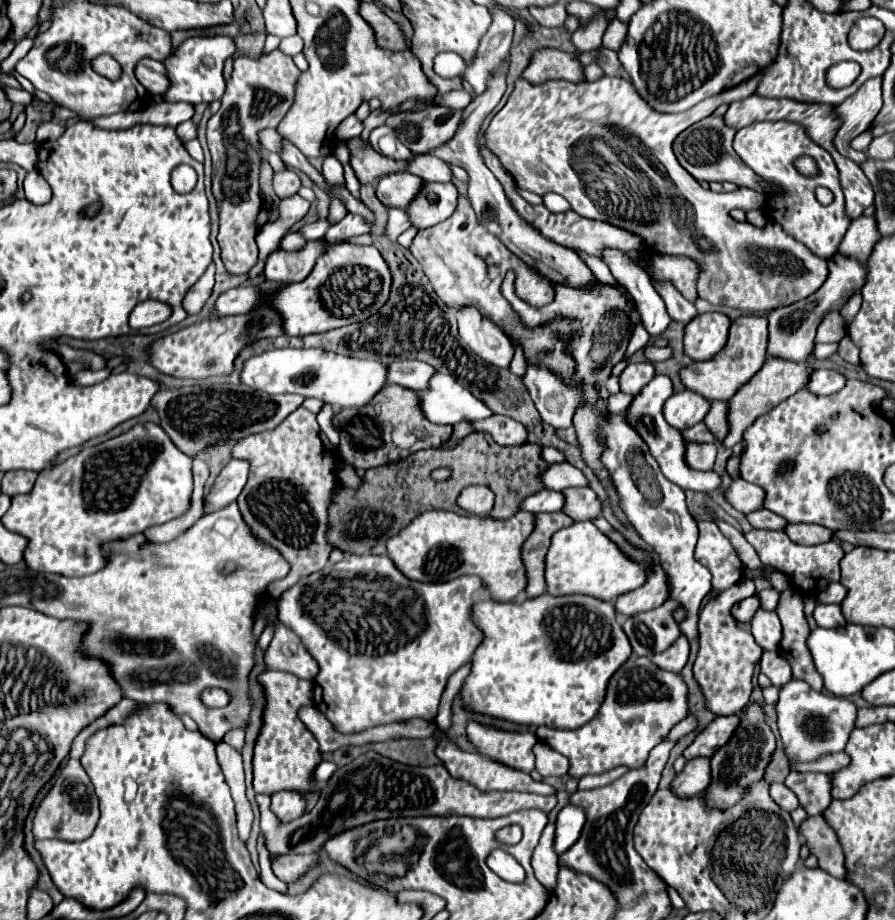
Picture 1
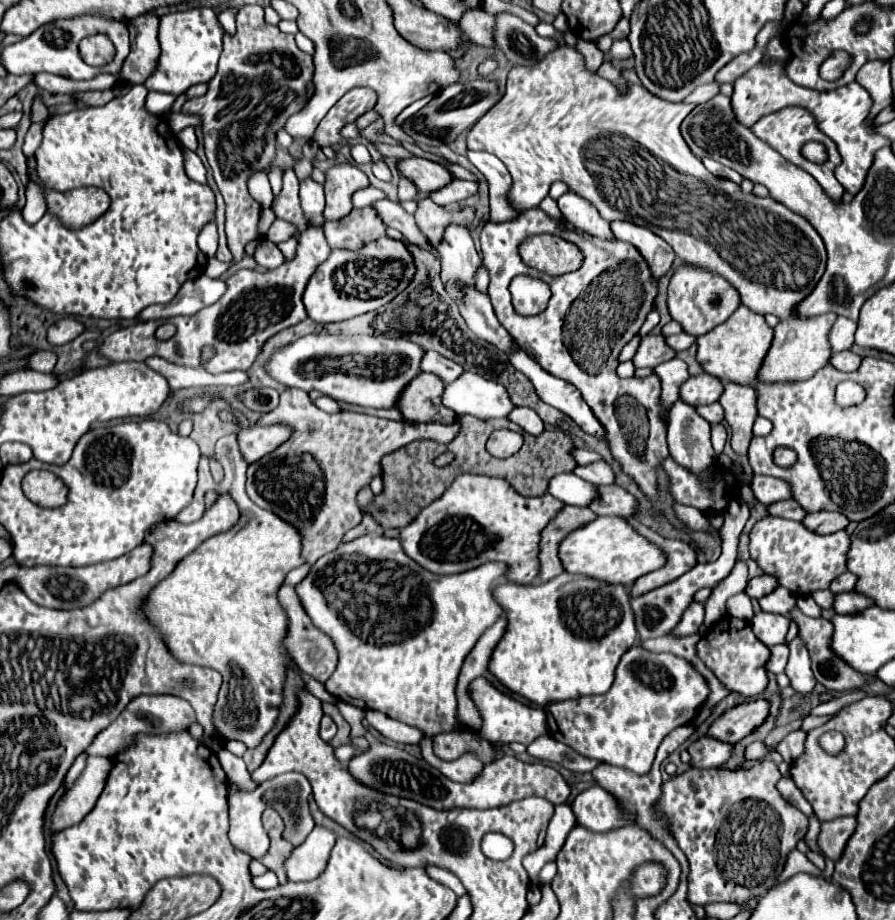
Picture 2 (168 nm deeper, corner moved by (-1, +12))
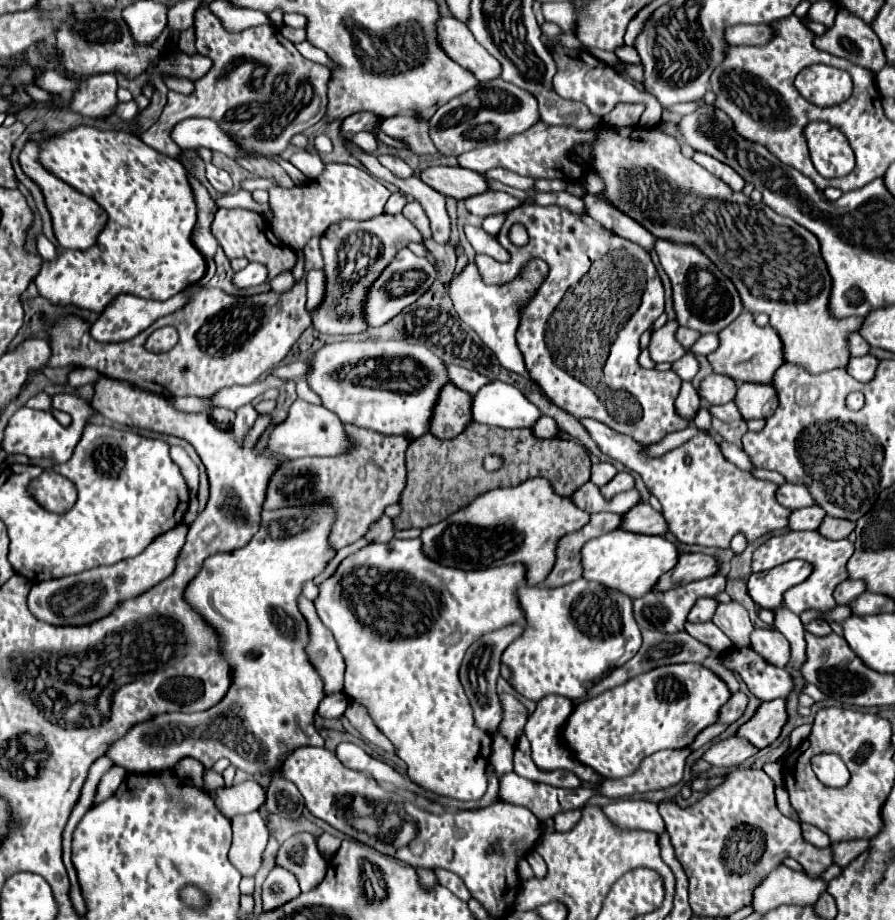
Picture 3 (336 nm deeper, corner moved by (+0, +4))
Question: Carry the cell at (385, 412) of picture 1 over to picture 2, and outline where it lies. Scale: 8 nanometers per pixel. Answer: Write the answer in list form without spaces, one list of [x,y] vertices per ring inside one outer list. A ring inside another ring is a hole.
[[[420,374],[414,382],[406,386],[406,392],[400,396],[400,412],[408,422],[440,422],[454,424],[456,412],[442,406],[444,382],[434,374]]]

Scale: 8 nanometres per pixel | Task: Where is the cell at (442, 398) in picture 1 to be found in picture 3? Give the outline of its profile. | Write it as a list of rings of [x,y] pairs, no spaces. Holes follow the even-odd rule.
[[[492,381],[471,398],[473,422],[497,428],[533,426],[541,412],[511,384]]]

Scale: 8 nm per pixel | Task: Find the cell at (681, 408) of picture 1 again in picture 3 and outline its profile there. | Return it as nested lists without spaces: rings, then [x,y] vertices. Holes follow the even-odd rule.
[[[711,374],[707,376],[701,386],[699,386],[699,396],[701,400],[705,400],[709,406],[715,404],[725,404],[731,402],[735,392],[737,392],[737,384],[729,378],[729,376],[721,376],[721,374]]]

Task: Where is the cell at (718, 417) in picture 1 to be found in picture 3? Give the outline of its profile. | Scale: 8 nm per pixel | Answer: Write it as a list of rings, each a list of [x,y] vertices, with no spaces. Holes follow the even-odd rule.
[[[739,384],[733,402],[745,422],[767,420],[777,408],[777,394],[769,384]]]

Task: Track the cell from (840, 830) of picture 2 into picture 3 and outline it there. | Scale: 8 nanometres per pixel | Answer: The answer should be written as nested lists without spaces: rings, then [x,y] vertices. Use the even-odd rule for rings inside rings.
[[[843,840],[841,844],[831,844],[833,862],[845,868],[853,858],[857,858],[869,846],[867,840]]]

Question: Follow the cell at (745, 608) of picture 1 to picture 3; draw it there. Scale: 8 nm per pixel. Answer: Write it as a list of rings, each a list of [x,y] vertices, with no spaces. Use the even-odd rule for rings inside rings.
[[[791,560],[773,570],[757,572],[749,576],[747,592],[761,608],[783,608],[783,594],[793,586],[803,582],[811,574],[811,564],[805,560]]]

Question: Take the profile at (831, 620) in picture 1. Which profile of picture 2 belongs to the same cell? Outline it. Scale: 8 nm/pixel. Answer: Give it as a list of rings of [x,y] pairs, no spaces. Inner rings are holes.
[[[844,592],[844,594],[838,594],[834,598],[836,614],[858,614],[872,604],[874,604],[874,600],[860,594],[860,592]]]

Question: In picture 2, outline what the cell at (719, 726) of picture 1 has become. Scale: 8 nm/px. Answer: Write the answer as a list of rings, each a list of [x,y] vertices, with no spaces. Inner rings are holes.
[[[750,700],[736,708],[730,708],[724,712],[708,730],[710,736],[726,740],[730,744],[740,742],[744,736],[752,734],[756,728],[764,724],[764,720],[770,714],[770,702],[768,700]]]

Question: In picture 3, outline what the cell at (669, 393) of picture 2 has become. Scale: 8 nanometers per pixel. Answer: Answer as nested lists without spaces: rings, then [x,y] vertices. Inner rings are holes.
[[[687,352],[683,358],[679,358],[677,362],[673,362],[671,370],[673,370],[683,382],[691,382],[693,376],[697,374],[697,370],[699,370],[699,364],[697,364],[695,356],[693,356],[691,352]]]

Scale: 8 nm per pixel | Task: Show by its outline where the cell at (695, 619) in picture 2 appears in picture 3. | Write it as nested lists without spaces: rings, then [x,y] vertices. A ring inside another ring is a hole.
[[[699,598],[695,606],[691,608],[687,620],[689,622],[709,622],[713,618],[715,608],[717,608],[717,602],[713,598]]]

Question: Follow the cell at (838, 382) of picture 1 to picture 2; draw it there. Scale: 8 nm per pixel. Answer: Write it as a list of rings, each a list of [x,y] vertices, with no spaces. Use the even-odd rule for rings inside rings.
[[[844,350],[844,352],[838,352],[830,358],[830,364],[842,372],[854,372],[860,364],[862,364],[862,356],[850,352],[850,350]]]

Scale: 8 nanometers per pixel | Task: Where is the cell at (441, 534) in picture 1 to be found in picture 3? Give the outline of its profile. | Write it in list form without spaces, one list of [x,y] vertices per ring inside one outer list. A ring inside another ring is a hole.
[[[533,478],[515,488],[497,488],[497,490],[489,490],[485,494],[475,496],[473,502],[465,504],[463,508],[453,512],[449,518],[445,518],[429,528],[423,528],[419,538],[423,542],[425,556],[429,556],[429,560],[433,560],[437,564],[445,564],[451,568],[461,568],[461,570],[485,570],[485,568],[493,568],[493,566],[521,562],[527,568],[525,584],[537,586],[537,584],[545,582],[545,578],[549,576],[549,572],[555,564],[557,540],[569,532],[575,532],[577,528],[585,526],[587,522],[589,522],[587,512],[579,510],[571,500],[557,496],[545,478]]]

